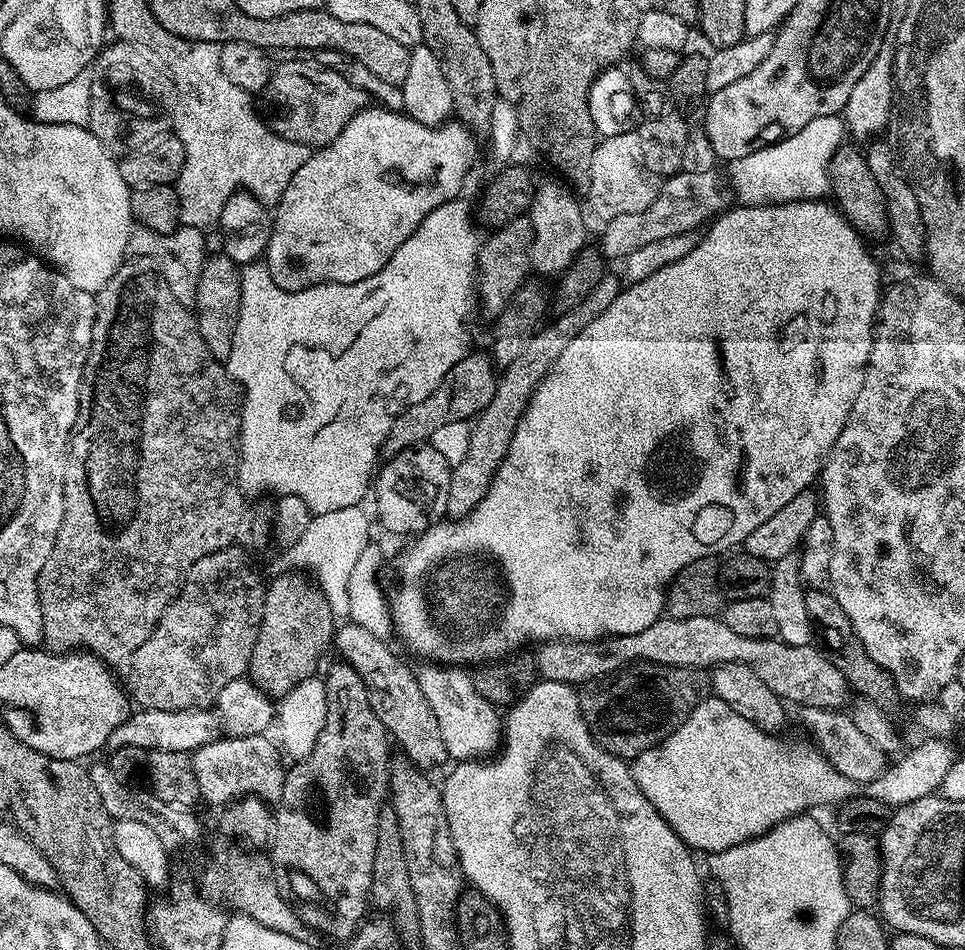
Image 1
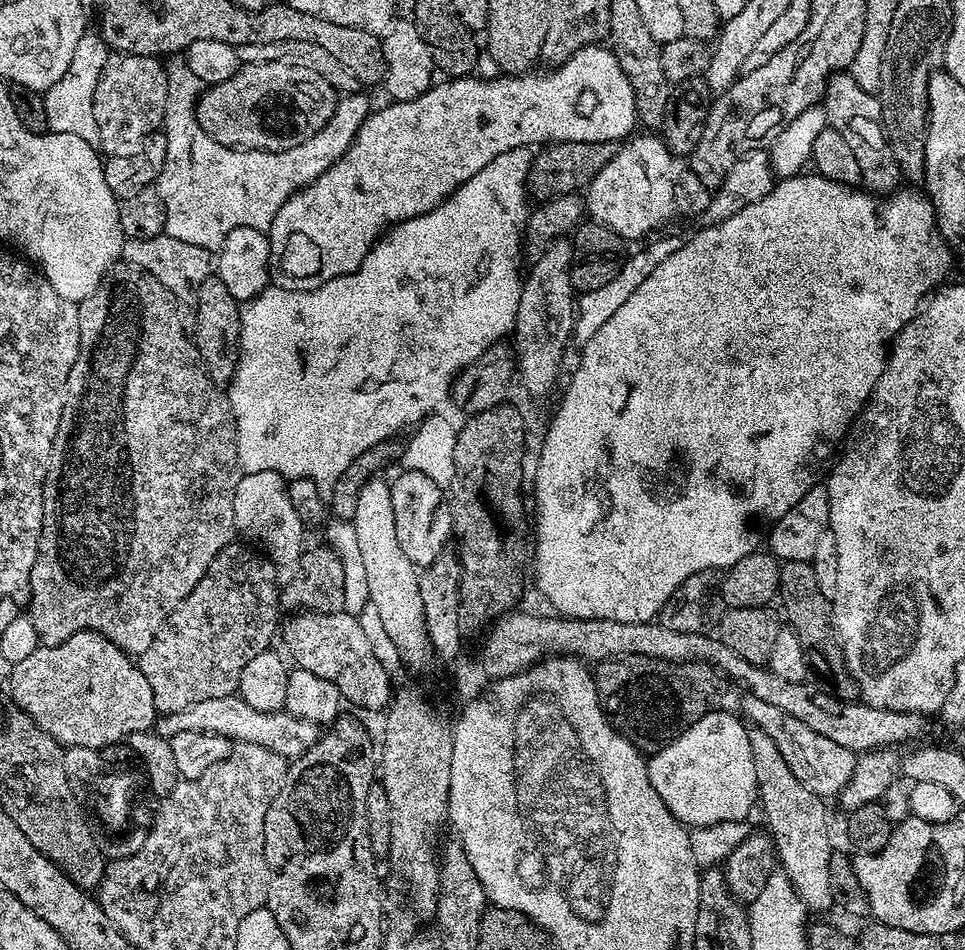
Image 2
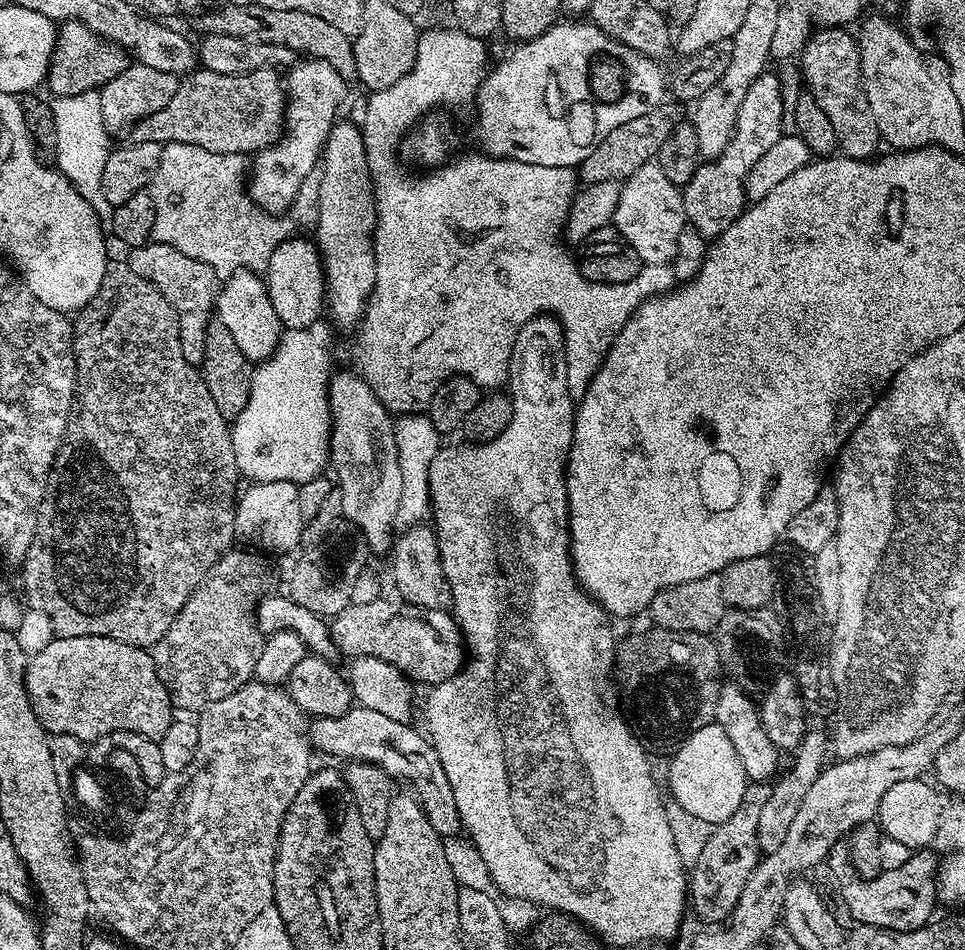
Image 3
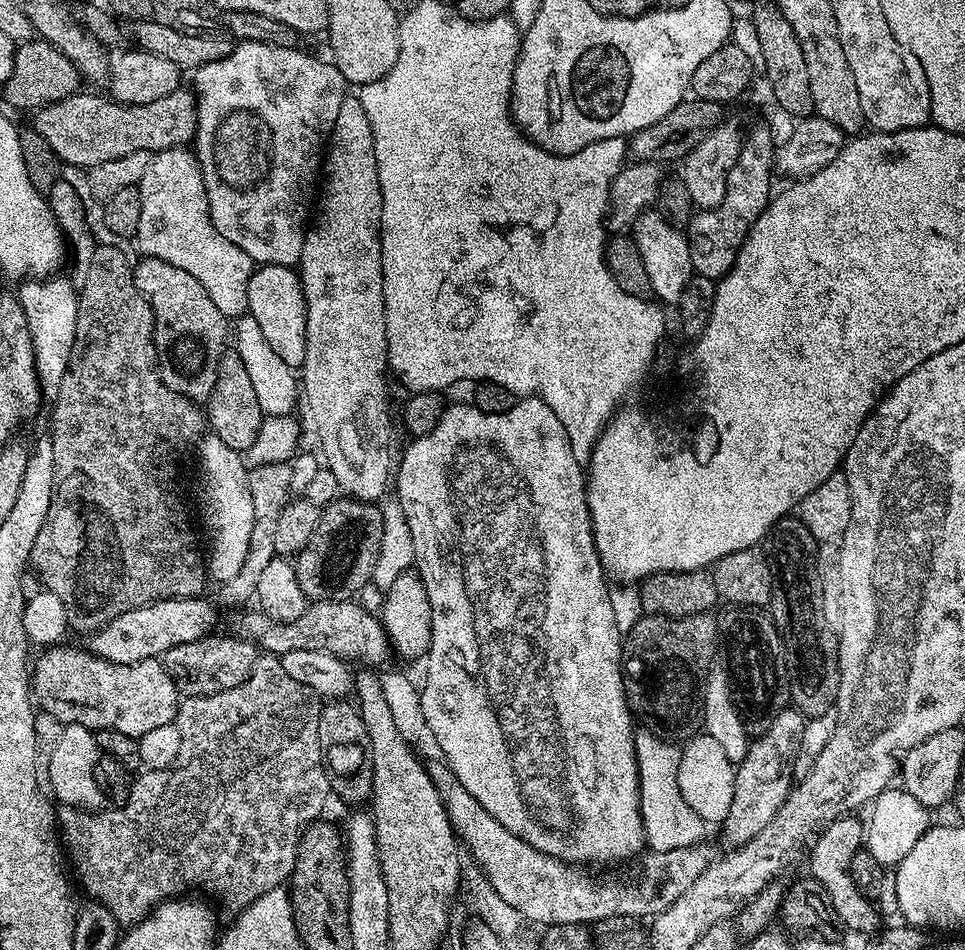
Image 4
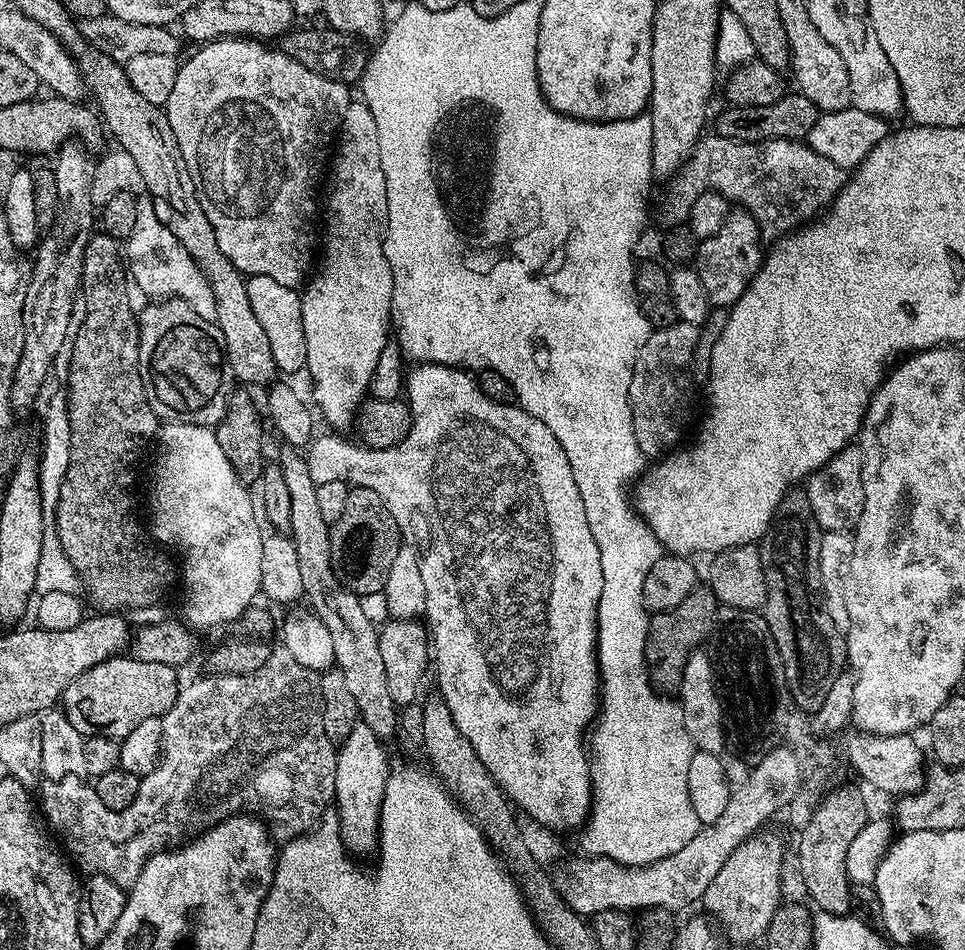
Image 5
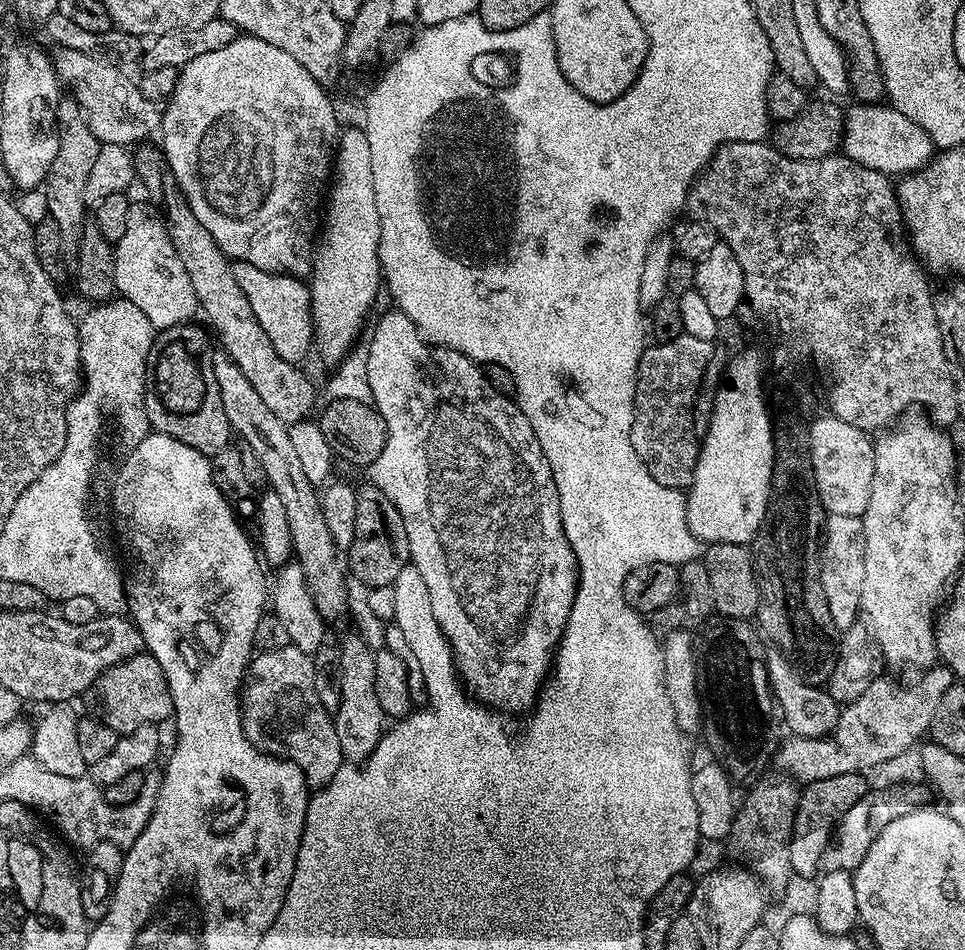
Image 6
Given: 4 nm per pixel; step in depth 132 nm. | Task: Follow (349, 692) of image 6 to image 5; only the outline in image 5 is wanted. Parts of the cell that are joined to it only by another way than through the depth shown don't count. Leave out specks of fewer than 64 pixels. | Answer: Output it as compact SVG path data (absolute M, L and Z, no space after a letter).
M362 722L356 723L349 736L338 744L334 774L334 811L340 820L340 837L344 839L344 847L357 857L364 856L367 852L375 853L378 848L380 811L390 771L388 754L384 748L385 741L380 740L378 734L374 734L374 730L370 730L370 726Z

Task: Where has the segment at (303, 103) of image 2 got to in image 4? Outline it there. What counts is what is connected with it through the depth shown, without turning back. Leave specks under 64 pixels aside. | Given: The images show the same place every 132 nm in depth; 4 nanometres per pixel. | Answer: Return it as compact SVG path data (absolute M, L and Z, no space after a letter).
M179 87L165 98L148 104L123 105L109 97L100 98L94 94L79 92L58 103L48 104L35 111L32 128L41 134L50 144L60 161L69 167L91 170L96 165L124 158L127 154L138 152L164 152L166 149L187 147L196 137L197 130L197 97L185 87Z

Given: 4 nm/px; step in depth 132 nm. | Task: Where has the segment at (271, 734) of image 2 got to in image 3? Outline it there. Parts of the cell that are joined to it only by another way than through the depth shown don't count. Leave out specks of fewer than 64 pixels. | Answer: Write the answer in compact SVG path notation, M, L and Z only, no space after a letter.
M353 706L349 708L346 714L341 716L317 716L311 723L312 725L309 728L307 725L306 735L311 747L317 753L325 752L328 756L345 756L348 762L363 762L376 765L397 781L399 781L398 779L409 780L413 788L411 788L411 791L418 795L420 803L424 805L424 813L433 830L442 838L459 837L461 835L462 825L458 814L458 806L454 802L452 780L446 778L446 770L442 766L435 748L432 747L429 737L427 735L423 736L418 729L411 728L411 723L386 718L385 715L378 713L377 710L361 706Z

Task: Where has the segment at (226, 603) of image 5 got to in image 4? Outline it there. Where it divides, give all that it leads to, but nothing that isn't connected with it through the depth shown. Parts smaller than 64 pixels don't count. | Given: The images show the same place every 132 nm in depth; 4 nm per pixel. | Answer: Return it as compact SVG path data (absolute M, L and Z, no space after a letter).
M211 434L205 435L198 445L200 451L200 512L204 515L204 524L208 528L216 528L212 532L212 549L206 552L206 568L216 576L233 578L242 570L247 551L250 550L251 530L254 528L254 503L248 485L249 469L244 469L246 460L241 453L234 451L222 438Z

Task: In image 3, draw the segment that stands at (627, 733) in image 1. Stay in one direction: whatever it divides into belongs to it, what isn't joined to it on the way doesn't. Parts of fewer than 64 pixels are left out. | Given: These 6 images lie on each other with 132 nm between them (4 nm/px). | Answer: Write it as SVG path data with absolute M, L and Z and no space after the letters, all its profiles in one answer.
M651 631L644 632L641 636L628 636L617 643L614 657L614 684L622 697L623 707L635 731L649 745L652 743L656 748L675 750L694 730L717 719L716 708L720 704L722 687L719 650L717 641L703 632Z

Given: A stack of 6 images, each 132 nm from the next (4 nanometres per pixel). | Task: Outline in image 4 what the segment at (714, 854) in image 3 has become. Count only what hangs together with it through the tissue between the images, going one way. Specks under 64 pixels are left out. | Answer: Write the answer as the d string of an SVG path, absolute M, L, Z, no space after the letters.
M755 740L748 745L748 753L744 760L735 765L734 798L730 802L730 814L722 822L724 840L728 846L739 846L750 842L758 830L763 830L778 814L782 802L786 802L788 793L794 787L794 762L798 752L764 752Z

